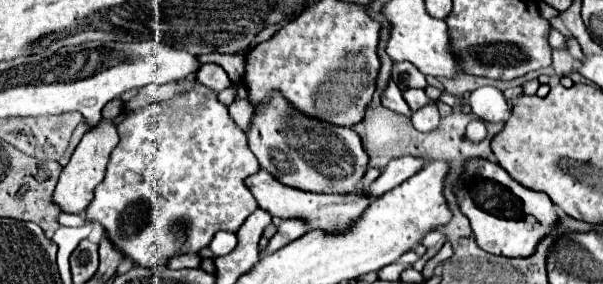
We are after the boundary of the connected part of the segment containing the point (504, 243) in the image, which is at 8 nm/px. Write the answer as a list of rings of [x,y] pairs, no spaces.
[[[486,159],[468,163],[466,173],[456,185],[456,197],[462,213],[470,219],[478,245],[492,255],[530,257],[536,245],[548,237],[552,227],[560,221],[560,211],[546,193],[520,185],[498,163]]]

